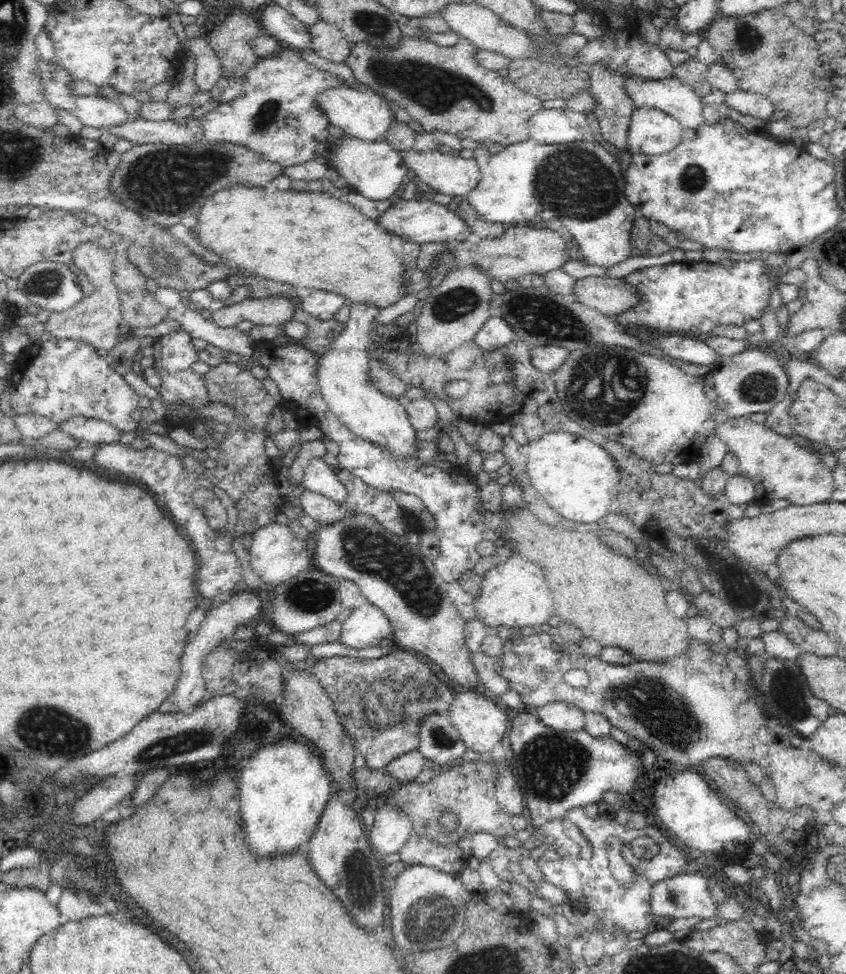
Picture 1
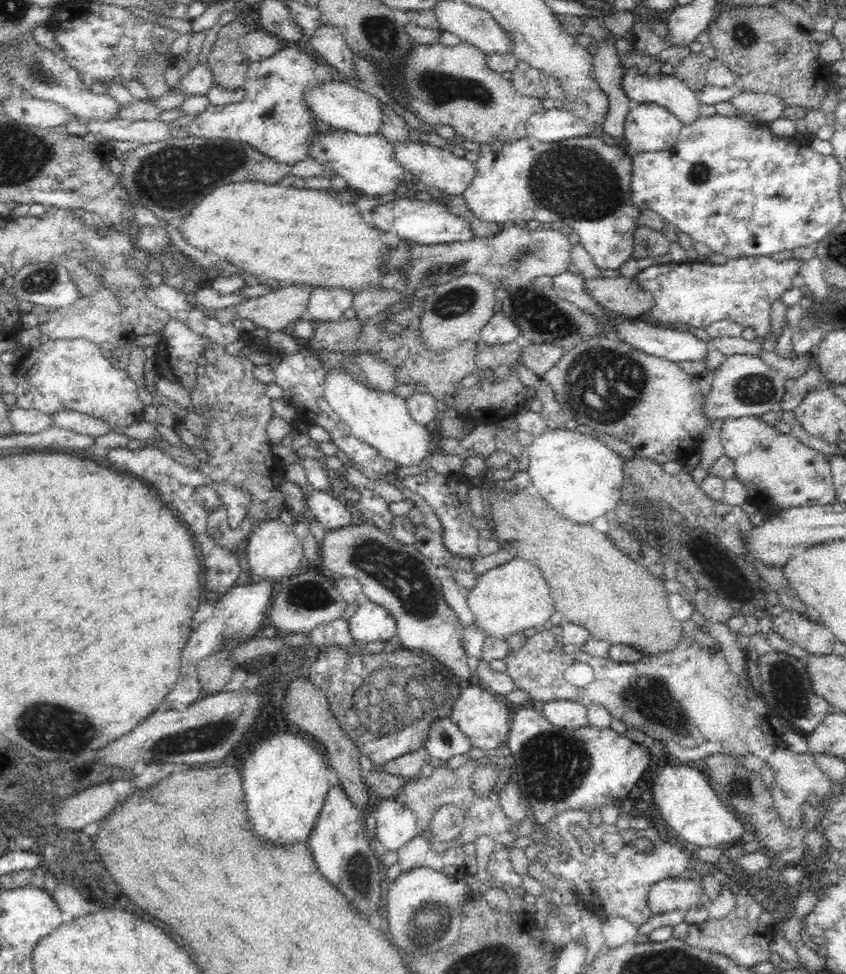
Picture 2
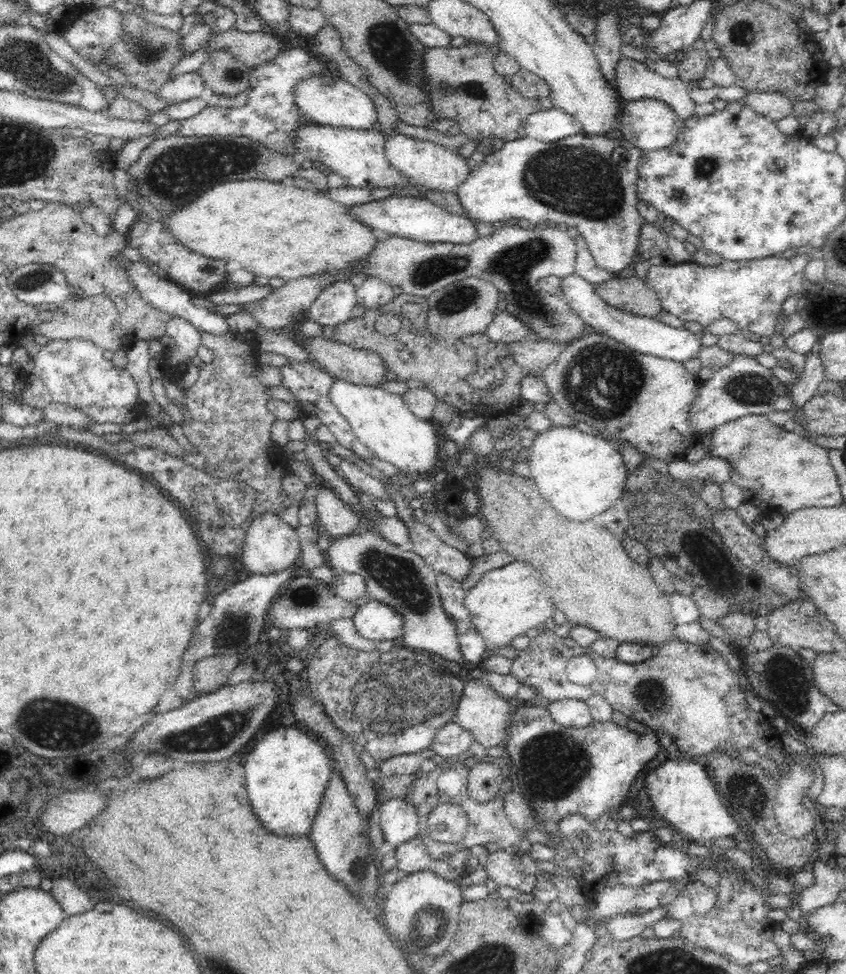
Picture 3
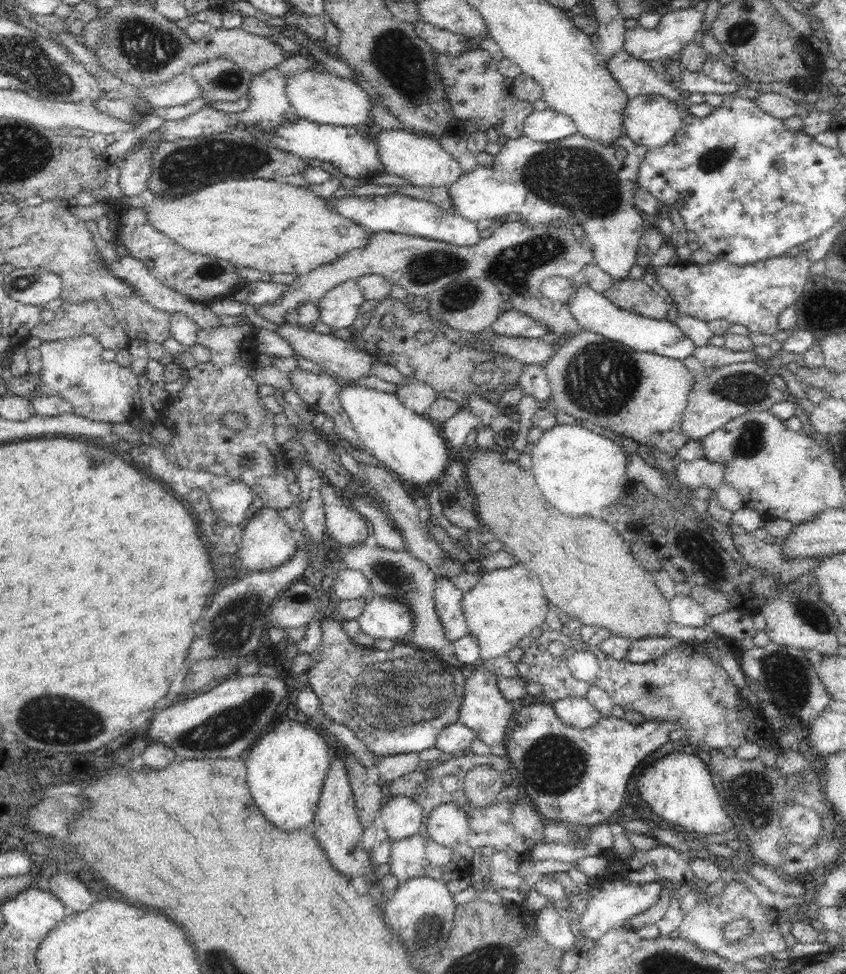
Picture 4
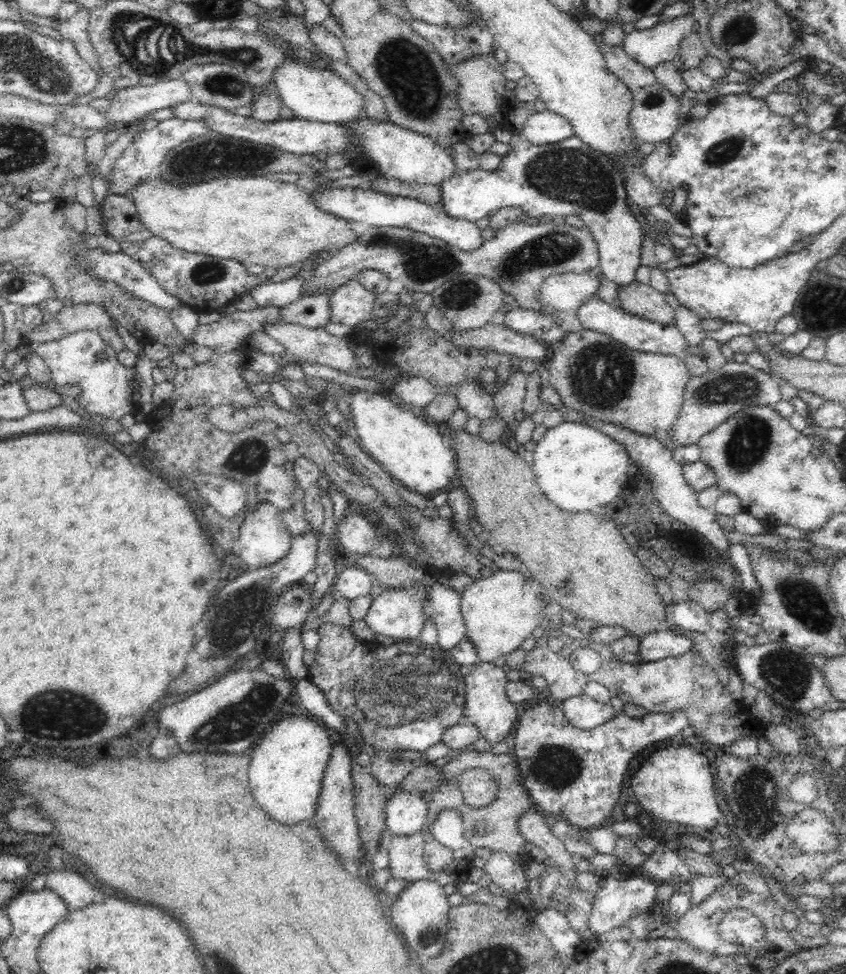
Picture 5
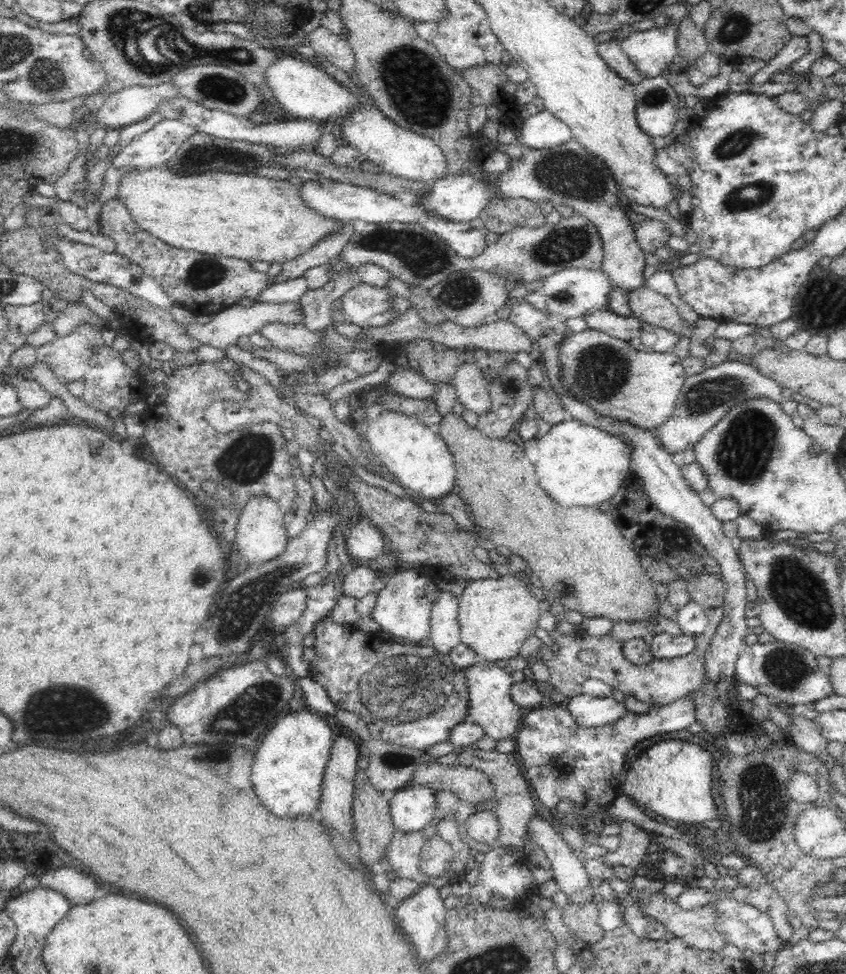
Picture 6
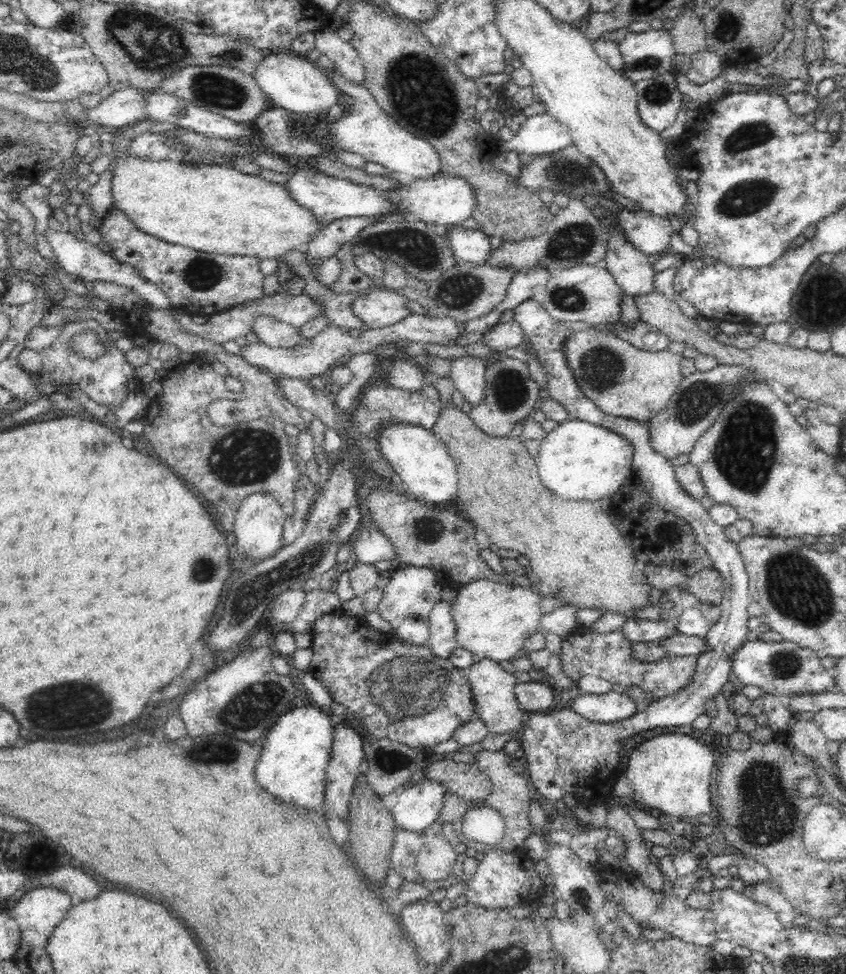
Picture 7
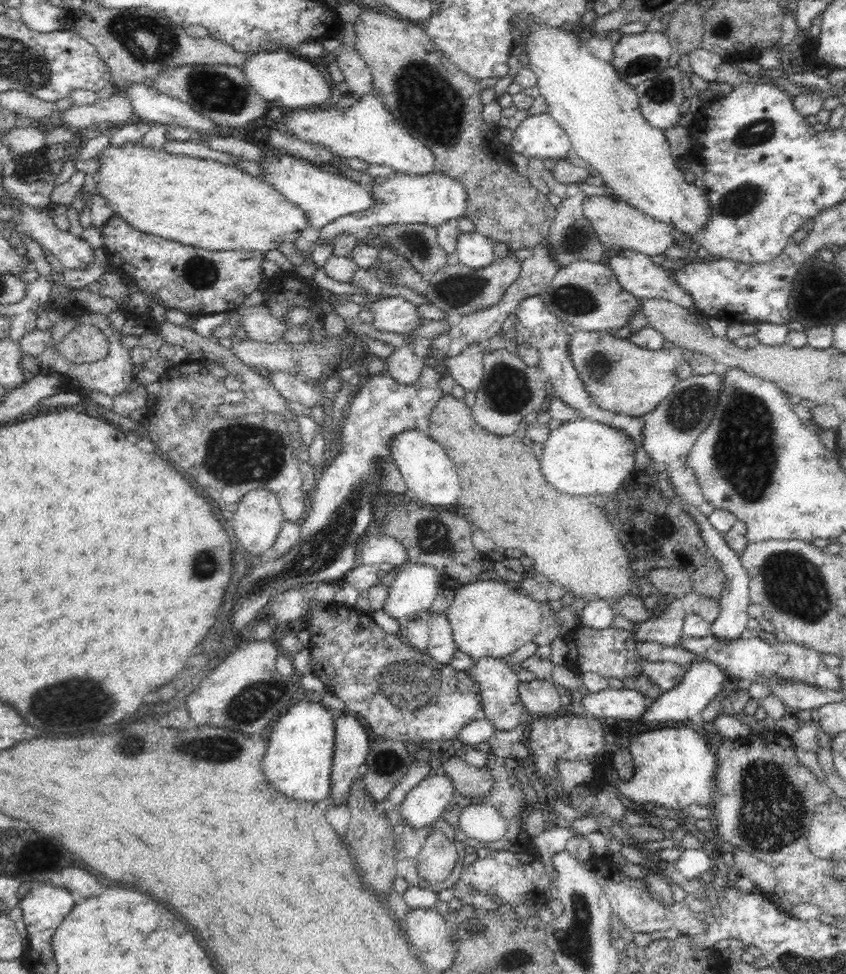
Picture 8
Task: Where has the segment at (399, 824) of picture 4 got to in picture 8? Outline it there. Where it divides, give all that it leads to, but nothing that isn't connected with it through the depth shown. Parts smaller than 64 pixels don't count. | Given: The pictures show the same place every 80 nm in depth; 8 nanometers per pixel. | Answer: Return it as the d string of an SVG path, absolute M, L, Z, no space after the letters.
M434 772L405 794L393 818L418 829L430 827L442 817L455 793L452 779Z

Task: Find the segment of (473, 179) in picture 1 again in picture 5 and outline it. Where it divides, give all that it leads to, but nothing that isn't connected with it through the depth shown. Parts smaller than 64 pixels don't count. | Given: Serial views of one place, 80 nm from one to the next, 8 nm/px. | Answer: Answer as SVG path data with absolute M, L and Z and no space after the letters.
M366 115L346 124L350 127L353 138L370 155L378 173L392 179L420 184L440 185L450 180L458 171L450 153L442 149L434 139L406 130L392 121L374 121Z

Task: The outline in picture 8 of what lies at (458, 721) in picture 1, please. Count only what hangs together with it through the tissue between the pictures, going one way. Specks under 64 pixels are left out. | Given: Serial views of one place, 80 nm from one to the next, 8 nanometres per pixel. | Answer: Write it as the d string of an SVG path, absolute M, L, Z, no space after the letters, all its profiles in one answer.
M484 657L477 659L474 666L466 670L479 688L481 716L487 718L494 725L495 730L514 730L520 725L520 718L524 714L524 705L517 691L521 681L514 668L508 666L507 661L508 658Z

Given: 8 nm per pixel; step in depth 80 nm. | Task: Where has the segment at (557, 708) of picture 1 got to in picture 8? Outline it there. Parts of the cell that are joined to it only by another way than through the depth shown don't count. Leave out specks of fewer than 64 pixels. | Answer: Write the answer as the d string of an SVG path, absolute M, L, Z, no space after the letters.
M609 687L600 692L586 694L581 700L581 712L595 719L633 720L640 718L650 704L647 698L637 690L611 689Z

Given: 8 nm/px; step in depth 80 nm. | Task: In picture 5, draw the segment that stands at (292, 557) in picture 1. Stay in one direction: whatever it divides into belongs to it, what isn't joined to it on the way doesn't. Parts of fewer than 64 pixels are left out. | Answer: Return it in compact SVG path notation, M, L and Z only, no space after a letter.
M260 502L244 511L238 540L232 550L242 560L242 568L258 568L278 562L290 552L292 533L283 521L283 510L269 502Z

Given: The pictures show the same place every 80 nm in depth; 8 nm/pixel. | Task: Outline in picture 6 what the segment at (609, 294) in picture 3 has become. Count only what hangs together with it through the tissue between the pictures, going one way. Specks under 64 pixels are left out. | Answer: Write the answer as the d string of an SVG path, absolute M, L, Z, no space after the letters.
M647 285L627 291L626 296L635 318L658 328L670 330L680 337L692 336L693 327L682 321L677 306L672 304L667 296L654 292Z

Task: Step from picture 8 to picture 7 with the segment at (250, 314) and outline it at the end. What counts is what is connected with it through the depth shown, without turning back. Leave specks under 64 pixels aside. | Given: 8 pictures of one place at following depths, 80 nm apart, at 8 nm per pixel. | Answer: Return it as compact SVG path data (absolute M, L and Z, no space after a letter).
M268 316L257 317L252 332L262 344L273 348L295 348L309 342L304 336L300 336L299 328Z

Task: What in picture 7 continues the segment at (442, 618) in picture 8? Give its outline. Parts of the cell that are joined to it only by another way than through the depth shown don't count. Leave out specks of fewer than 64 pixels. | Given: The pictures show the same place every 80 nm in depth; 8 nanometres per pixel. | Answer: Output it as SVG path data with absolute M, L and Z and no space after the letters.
M441 599L429 612L430 634L426 645L431 649L432 654L442 659L449 658L451 652L459 645L451 610L452 602Z

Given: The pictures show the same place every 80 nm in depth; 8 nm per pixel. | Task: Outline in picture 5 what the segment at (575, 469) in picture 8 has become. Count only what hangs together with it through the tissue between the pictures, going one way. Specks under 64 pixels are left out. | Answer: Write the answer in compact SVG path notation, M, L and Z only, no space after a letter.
M563 420L545 432L532 453L533 472L539 488L552 504L566 512L600 510L614 502L629 481L628 469L632 461L626 447L588 424Z

